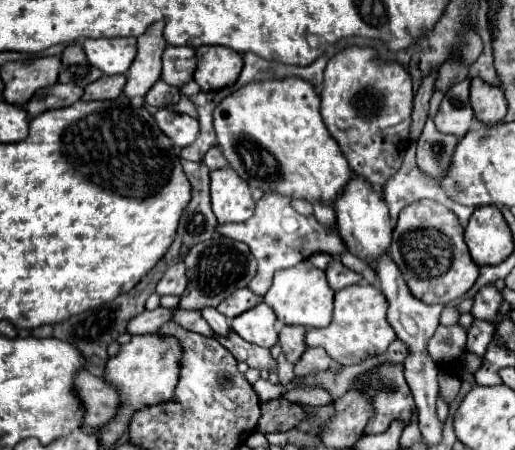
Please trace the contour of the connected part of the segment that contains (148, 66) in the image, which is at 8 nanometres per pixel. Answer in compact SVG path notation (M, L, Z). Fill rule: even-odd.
M164 21L152 23L140 37L138 37L138 55L130 69L126 71L126 85L124 93L128 97L144 97L146 91L160 79L162 61L160 55L166 47L166 39L162 37Z

